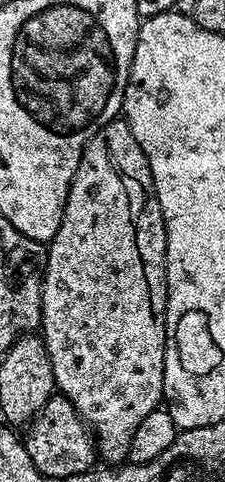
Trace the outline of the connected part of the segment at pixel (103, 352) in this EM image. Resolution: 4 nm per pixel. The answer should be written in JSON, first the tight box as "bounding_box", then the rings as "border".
{"bounding_box":[40,117,168,465],"border":[[[117,117],[107,123],[84,147],[78,169],[72,178],[68,190],[68,200],[64,202],[62,221],[58,225],[58,233],[47,244],[46,258],[42,268],[40,281],[40,324],[44,347],[50,357],[50,365],[54,369],[56,391],[68,399],[77,414],[90,428],[94,436],[94,451],[108,463],[120,465],[127,460],[130,453],[130,440],[134,437],[134,429],[146,418],[146,413],[157,410],[164,397],[164,314],[168,300],[168,280],[166,278],[166,229],[164,215],[160,211],[160,202],[156,200],[156,191],[152,187],[152,175],[148,171],[148,158],[142,153],[142,145],[134,137],[127,119]]]}

